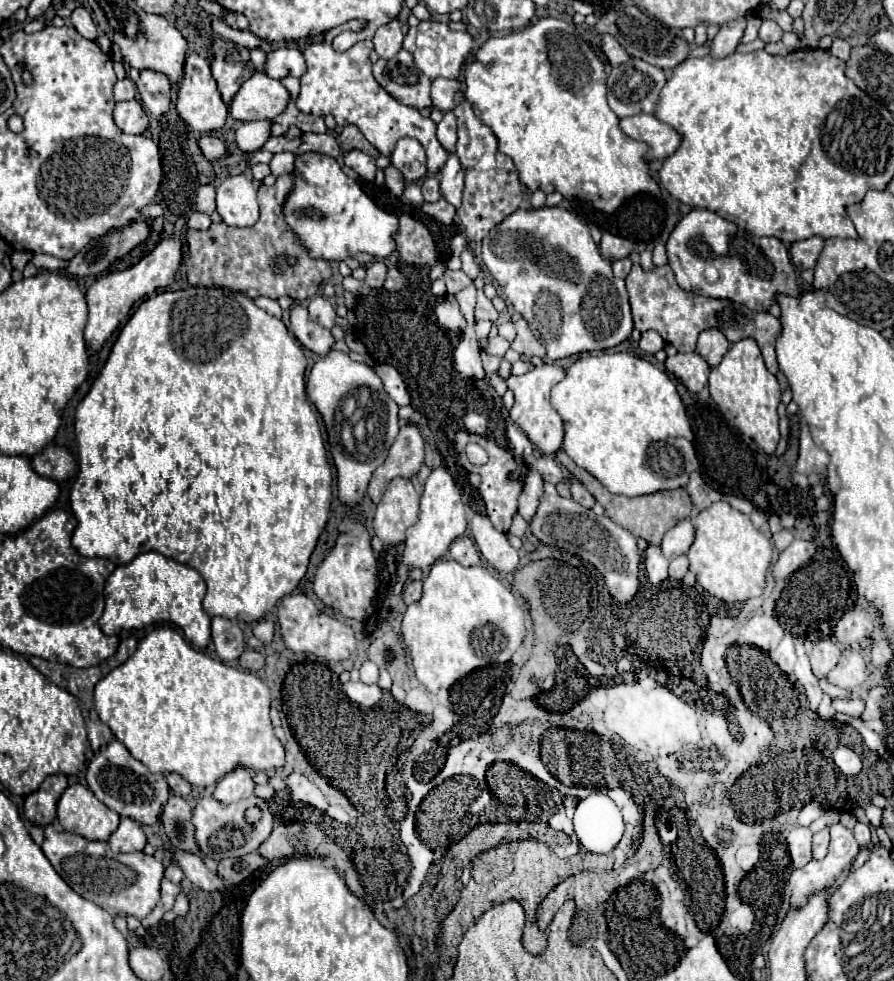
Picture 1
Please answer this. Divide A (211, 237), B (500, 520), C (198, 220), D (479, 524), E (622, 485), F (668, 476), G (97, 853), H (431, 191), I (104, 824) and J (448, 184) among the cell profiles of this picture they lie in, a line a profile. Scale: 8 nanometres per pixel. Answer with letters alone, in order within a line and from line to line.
A
B
C
D
E F
G
H
I
J

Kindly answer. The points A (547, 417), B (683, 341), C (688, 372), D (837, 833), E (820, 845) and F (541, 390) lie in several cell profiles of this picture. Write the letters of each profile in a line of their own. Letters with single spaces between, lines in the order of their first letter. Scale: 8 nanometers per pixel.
A F
B
C
D
E

